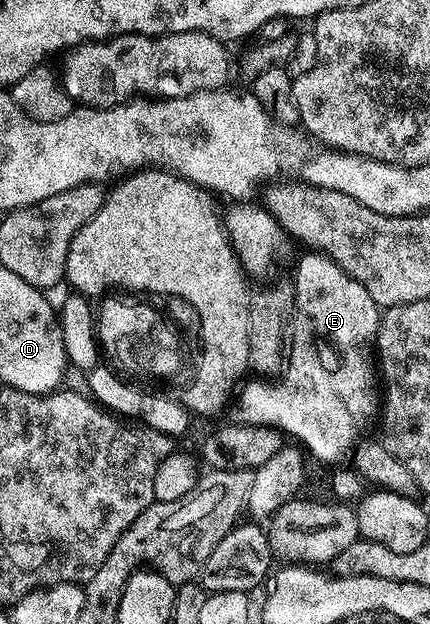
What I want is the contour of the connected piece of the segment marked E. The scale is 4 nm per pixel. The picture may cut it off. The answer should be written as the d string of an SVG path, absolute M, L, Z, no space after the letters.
M307 250L304 253L293 273L295 321L291 324L289 355L286 357L285 367L278 378L248 379L238 389L230 405L230 419L237 424L278 428L290 439L292 436L295 439L292 441L302 445L310 455L312 452L317 459L339 460L343 455L344 459L354 449L366 433L363 431L374 420L376 423L381 412L381 396L378 391L375 393L375 380L377 384L375 336L379 332L381 309L373 302L373 298L369 298L369 290L365 290L361 282L345 274L345 270L341 270L341 266L337 266L337 262L330 256L316 250Z

